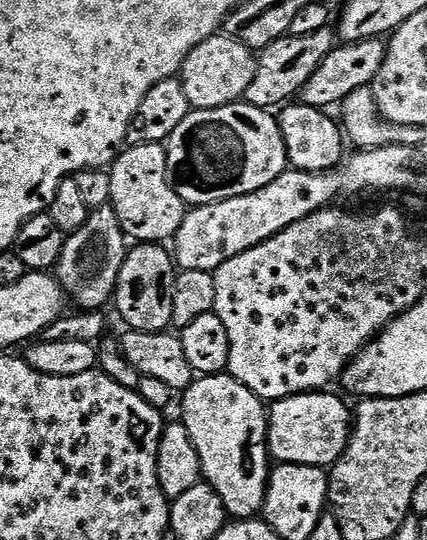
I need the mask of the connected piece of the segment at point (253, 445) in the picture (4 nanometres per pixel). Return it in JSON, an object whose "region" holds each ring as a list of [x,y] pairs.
{"region":[[[229,372],[195,377],[181,398],[180,421],[188,428],[192,444],[196,444],[203,479],[224,500],[231,519],[255,517],[266,499],[266,484],[272,469],[266,448],[267,407]]]}

